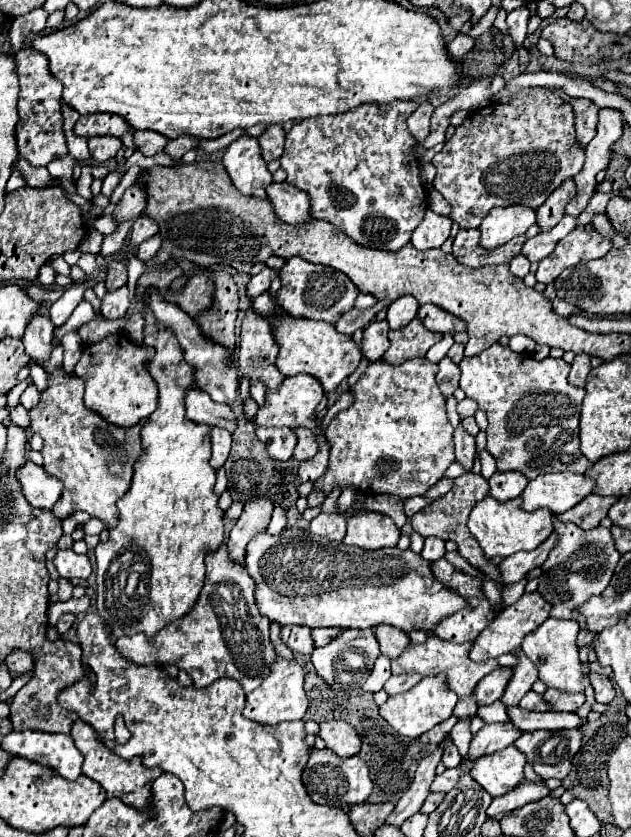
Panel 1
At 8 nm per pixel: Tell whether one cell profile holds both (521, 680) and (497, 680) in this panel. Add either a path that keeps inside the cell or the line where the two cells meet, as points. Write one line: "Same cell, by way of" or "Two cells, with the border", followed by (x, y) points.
Two cells, with the border (501, 699), (501, 696), (503, 695), (503, 692), (505, 691), (505, 688), (507, 687), (509, 680), (511, 680), (512, 668)

